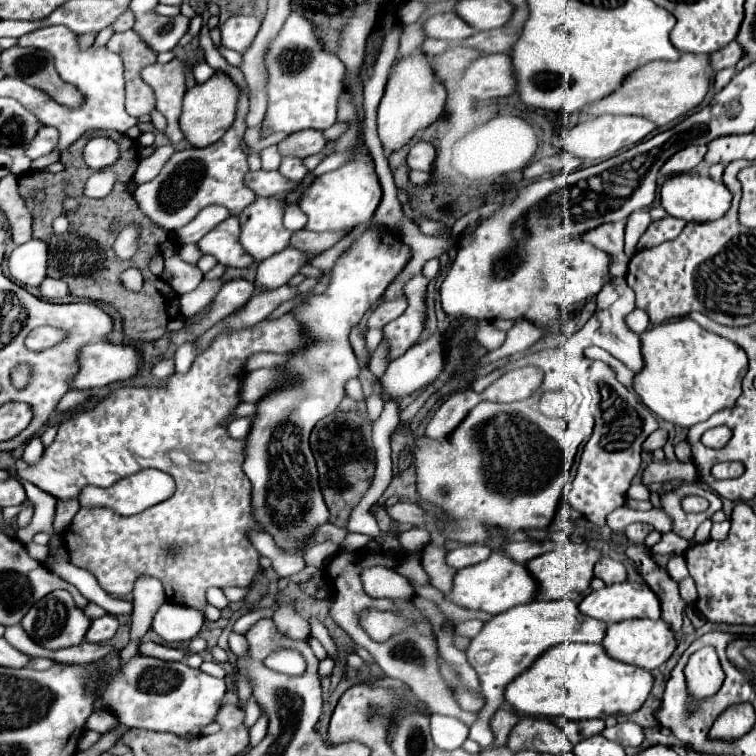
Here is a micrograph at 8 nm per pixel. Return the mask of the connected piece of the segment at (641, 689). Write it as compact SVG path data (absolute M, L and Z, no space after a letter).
M557 644L545 650L531 668L505 688L505 700L525 716L605 720L609 716L627 716L639 710L651 692L651 684L651 672L609 658L599 644Z

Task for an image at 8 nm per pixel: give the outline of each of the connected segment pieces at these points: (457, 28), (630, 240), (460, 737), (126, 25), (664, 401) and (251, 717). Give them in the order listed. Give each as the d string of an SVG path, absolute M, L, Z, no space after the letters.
M439 12L433 14L423 22L423 32L427 38L437 38L437 40L465 40L475 34L471 26L467 26L459 16L453 12Z
M637 210L635 214L631 214L631 218L627 218L627 228L625 228L625 252L627 252L627 256L635 254L635 246L649 224L651 224L651 216L647 210Z
M431 714L431 736L437 748L455 750L461 748L461 744L467 740L469 726L453 716Z
M125 10L125 12L111 24L111 28L113 28L113 32L125 32L125 30L129 30L129 28L133 26L133 22L135 22L133 12L131 12L131 10Z
M689 318L647 328L647 332L641 334L641 350L643 350L645 366L643 370L639 370L639 374L633 376L633 390L641 396L643 404L649 410L653 410L663 420L673 422L675 426L691 428L707 420L711 414L727 406L733 406L741 394L741 380L747 374L745 352L737 344L703 330L699 324L695 324Z
M251 698L249 704L247 704L247 708L245 708L245 726L251 728L255 724L255 718L259 718L259 714L261 714L261 710L259 710L257 702Z

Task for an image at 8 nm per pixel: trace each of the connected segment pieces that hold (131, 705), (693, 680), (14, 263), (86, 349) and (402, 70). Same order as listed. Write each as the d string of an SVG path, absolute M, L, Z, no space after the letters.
M137 654L127 666L121 666L117 674L107 676L99 698L125 728L147 728L195 738L203 726L215 720L225 690L223 680L195 670L185 662L163 662Z
M701 648L685 666L689 692L699 700L703 696L713 696L723 682L723 670L713 648Z
M29 240L17 246L9 260L7 268L11 280L19 286L39 286L45 278L47 268L47 246L41 240Z
M109 342L87 344L79 350L79 370L71 378L69 388L91 390L131 378L137 372L139 354L131 346Z
M419 52L401 58L393 66L383 100L377 110L377 130L379 130L379 140L383 144L383 150L391 154L403 148L419 130L427 128L439 118L439 114L443 112L443 104L445 104L445 88L435 78L431 60Z

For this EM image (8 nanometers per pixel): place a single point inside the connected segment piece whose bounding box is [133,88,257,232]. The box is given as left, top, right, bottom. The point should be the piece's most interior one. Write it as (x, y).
(184, 187)

